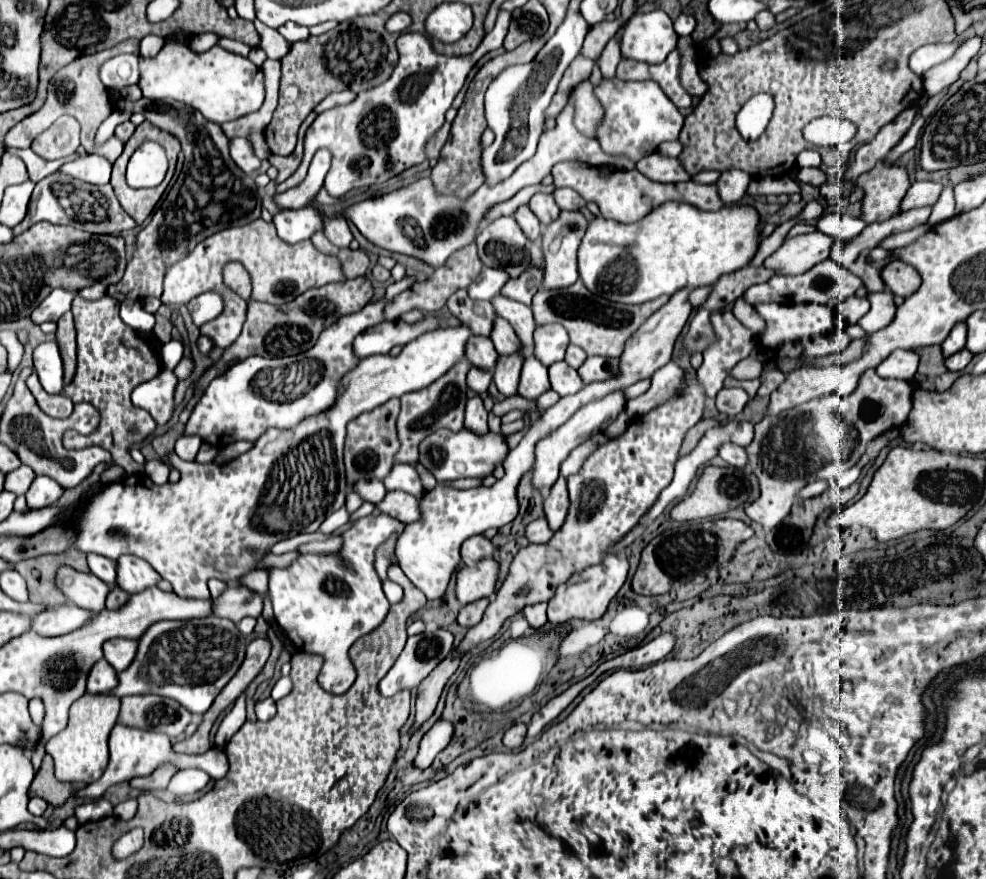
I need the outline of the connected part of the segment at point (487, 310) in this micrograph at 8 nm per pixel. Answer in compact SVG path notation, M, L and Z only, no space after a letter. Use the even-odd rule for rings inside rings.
M459 290L459 292L451 294L449 312L459 322L465 322L467 328L471 328L471 332L477 336L489 336L489 332L493 328L495 310L493 310L491 302L471 300L467 296L467 290Z

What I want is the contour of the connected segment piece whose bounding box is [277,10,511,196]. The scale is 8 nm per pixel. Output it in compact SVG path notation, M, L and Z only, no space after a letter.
M499 12L495 28L485 34L481 46L467 56L435 54L423 34L401 34L397 38L397 50L401 58L391 78L377 88L359 92L357 98L345 106L335 106L317 114L305 134L303 162L285 182L277 184L277 192L285 192L303 180L311 162L311 154L315 154L319 148L327 148L333 156L325 178L325 188L331 196L343 196L347 190L359 186L383 184L409 166L423 162L427 138L443 126L445 112L451 108L455 94L463 88L463 82L475 62L485 52L503 46L509 20L509 12Z

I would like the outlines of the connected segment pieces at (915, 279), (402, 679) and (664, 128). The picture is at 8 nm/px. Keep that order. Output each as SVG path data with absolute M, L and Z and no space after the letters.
M895 260L895 262L887 264L887 266L883 268L881 276L883 276L885 286L887 286L895 296L907 298L907 296L911 296L913 292L917 292L917 288L921 286L921 276L919 276L919 272L917 272L913 266L901 262L901 260Z
M415 620L415 622L407 628L409 638L407 638L407 644L405 644L401 656L397 658L397 662L393 664L393 668L387 672L387 676L379 682L379 690L381 690L383 696L393 696L393 694L397 694L397 692L403 690L403 688L407 688L407 690L417 688L419 682L421 682L445 656L449 656L449 652L451 652L451 648L453 648L453 634L451 634L449 630L443 630L443 628L441 628L441 630L437 630L435 634L427 636L427 634L421 634L423 630L425 630L425 624L423 624L421 620Z
M601 78L597 86L593 86L595 98L603 104L603 120L597 128L597 140L609 156L627 156L633 162L653 154L661 142L677 140L683 128L683 116L675 108L675 104L667 98L667 94L653 80L619 80Z

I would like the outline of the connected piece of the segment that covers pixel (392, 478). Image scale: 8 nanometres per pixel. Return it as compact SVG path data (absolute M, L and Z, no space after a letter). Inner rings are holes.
M395 464L391 472L383 478L383 484L387 490L401 490L415 498L423 494L423 484L411 464Z

